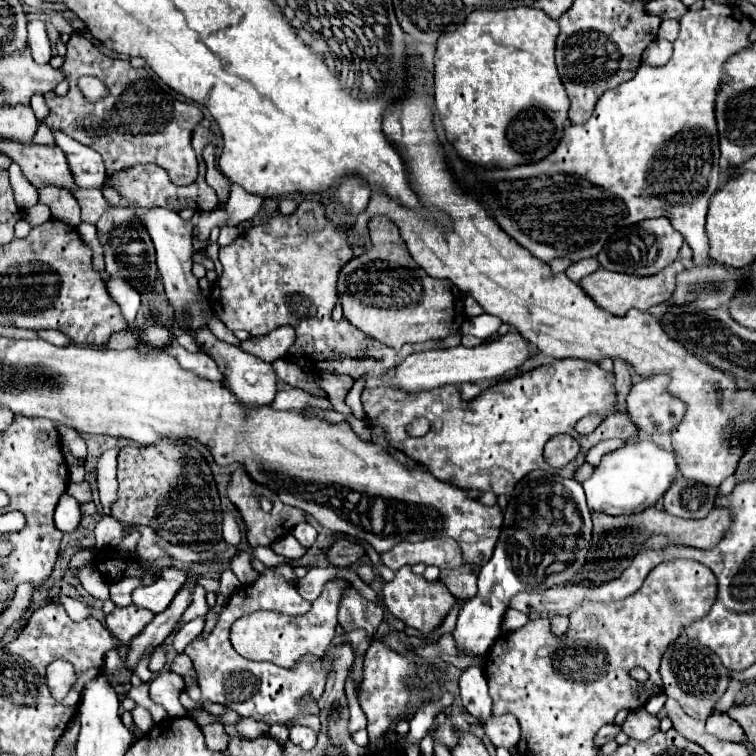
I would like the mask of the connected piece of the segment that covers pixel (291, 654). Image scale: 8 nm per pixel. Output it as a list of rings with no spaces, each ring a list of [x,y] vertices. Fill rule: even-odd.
[[[332,579],[324,585],[322,595],[314,601],[312,609],[304,617],[288,617],[276,613],[254,613],[238,619],[232,625],[232,645],[234,649],[252,661],[274,661],[280,667],[292,667],[302,655],[322,657],[326,647],[332,643],[338,627],[338,605],[342,591],[350,583],[346,579]]]

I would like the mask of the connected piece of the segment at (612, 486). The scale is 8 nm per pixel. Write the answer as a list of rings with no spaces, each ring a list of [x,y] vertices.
[[[652,441],[626,443],[624,447],[604,455],[602,463],[594,469],[594,475],[582,483],[590,511],[606,515],[628,515],[644,511],[658,503],[658,499],[670,489],[678,475],[678,457],[674,451],[666,451]]]

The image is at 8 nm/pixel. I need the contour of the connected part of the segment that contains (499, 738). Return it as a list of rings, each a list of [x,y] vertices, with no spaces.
[[[500,715],[500,717],[488,717],[484,723],[486,737],[494,743],[494,747],[506,747],[514,751],[518,739],[520,739],[520,727],[518,719],[514,715]]]

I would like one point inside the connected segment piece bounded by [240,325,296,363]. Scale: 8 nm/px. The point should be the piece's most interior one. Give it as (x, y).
(270, 347)

